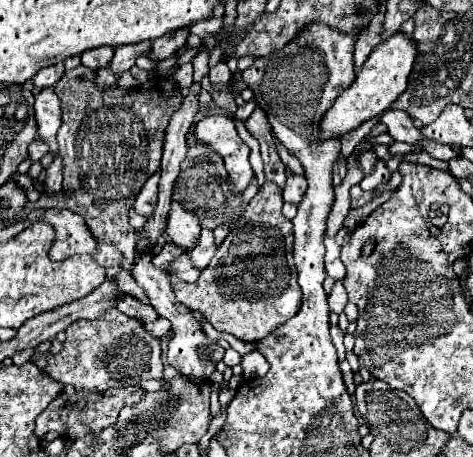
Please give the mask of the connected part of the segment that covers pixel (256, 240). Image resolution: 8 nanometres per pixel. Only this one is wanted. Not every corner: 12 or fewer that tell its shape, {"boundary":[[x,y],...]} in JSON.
{"boundary":[[265,182],[181,304],[245,342],[293,318],[293,224]]}

